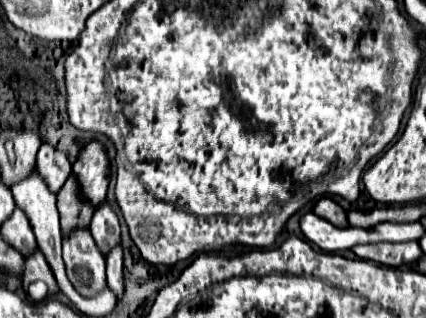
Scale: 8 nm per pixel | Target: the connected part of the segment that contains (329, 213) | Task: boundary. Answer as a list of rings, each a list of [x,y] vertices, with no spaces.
[[[322,198],[316,206],[314,206],[314,214],[328,220],[330,224],[338,226],[338,228],[348,228],[348,218],[346,218],[346,210],[342,206],[338,206],[334,200],[330,198]]]

